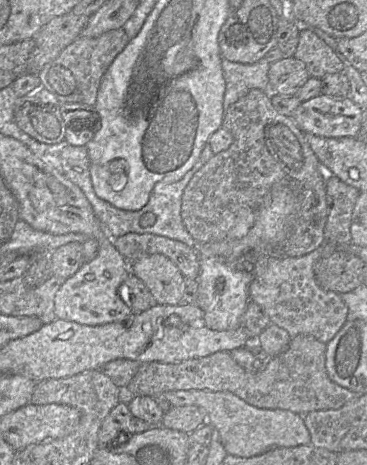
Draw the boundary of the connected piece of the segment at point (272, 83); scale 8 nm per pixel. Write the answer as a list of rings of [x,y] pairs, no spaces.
[[[294,56],[283,58],[270,64],[268,91],[282,96],[296,96],[309,78],[310,75],[302,61]]]

